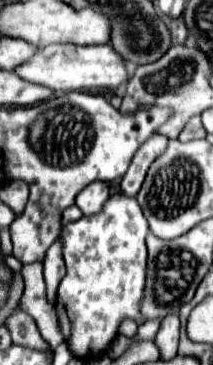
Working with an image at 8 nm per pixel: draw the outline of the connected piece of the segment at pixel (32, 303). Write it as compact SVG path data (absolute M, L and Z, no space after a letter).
M42 263L24 265L22 269L24 277L24 295L20 301L20 309L24 313L30 313L32 319L36 319L36 325L50 343L52 349L56 349L62 343L62 333L58 333L58 319L54 313L54 305L46 299L46 285L42 277Z

